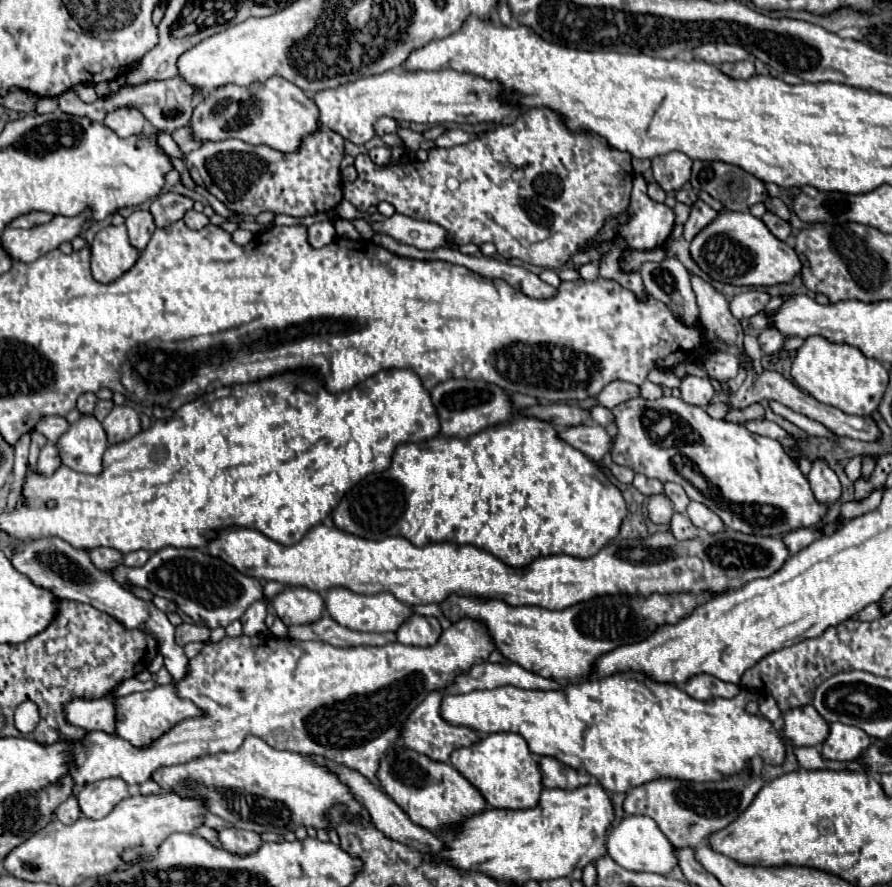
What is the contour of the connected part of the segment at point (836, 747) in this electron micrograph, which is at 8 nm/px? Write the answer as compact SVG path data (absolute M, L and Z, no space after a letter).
M833 723L829 735L819 747L819 755L827 761L851 761L857 759L869 747L869 735L853 725Z

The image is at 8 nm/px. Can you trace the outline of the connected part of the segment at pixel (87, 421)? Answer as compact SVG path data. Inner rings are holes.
M81 415L57 445L63 465L81 473L99 473L103 469L101 457L107 449L107 435L93 415Z

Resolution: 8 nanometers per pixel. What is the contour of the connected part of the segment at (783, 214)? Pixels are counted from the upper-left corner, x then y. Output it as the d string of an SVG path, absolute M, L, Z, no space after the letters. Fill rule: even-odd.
M767 197L765 199L765 207L769 211L773 211L777 217L781 217L783 221L791 221L791 211L789 211L789 207L779 197Z

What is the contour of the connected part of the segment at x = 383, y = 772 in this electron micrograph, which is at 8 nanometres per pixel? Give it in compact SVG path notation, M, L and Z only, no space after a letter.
M403 745L387 749L387 753L381 757L377 767L377 783L415 825L427 831L461 823L487 807L483 795L453 765L433 761L423 753L405 749Z

